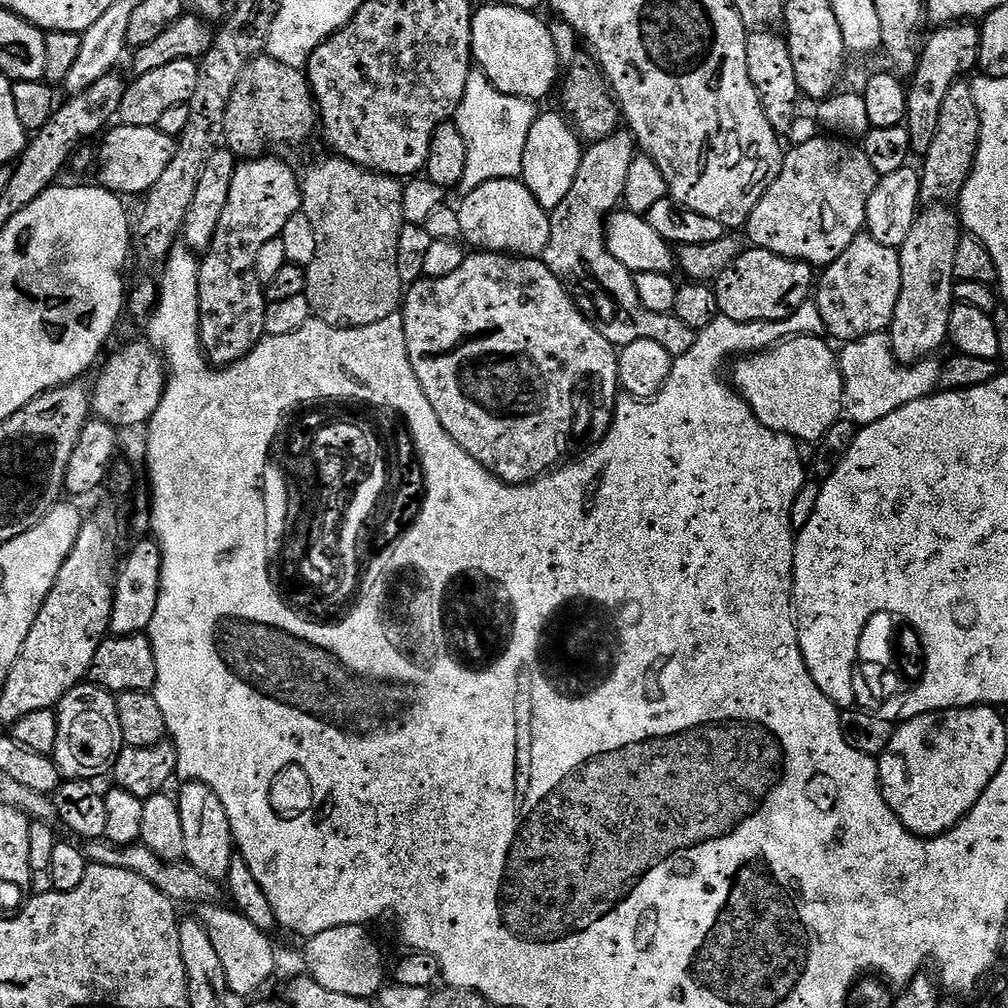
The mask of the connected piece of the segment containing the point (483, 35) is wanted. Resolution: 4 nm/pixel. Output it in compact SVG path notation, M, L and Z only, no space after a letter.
M492 2L485 8L477 7L472 14L472 58L475 67L486 74L486 78L502 94L520 96L523 100L540 102L543 96L553 95L558 84L560 63L556 57L556 47L551 27L536 17L535 11L527 8L511 8Z

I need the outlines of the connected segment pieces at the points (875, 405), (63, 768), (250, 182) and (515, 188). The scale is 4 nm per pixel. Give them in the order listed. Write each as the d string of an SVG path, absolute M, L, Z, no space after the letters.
M882 332L847 341L839 349L838 355L844 379L843 415L857 426L878 422L886 418L886 414L894 414L894 410L910 402L918 402L918 398L926 398L940 388L942 364L939 359L929 358L916 364L902 364L892 353L891 339Z
M85 682L74 686L62 697L54 709L58 720L58 738L54 741L51 757L64 780L95 781L111 769L118 754L126 747L122 738L122 725L118 722L116 696Z
M272 154L263 158L248 158L237 163L230 182L229 197L226 198L226 208L222 210L222 218L218 221L218 228L214 230L214 238L207 252L203 253L199 261L200 277L196 280L200 311L200 346L208 357L209 365L227 366L238 362L258 341L264 339L269 302L265 299L265 289L256 273L258 250L262 250L266 242L279 238L282 226L286 226L286 222L290 222L290 218L294 218L294 214L301 211L301 208L300 180L292 173L290 165L275 160Z
M519 179L491 180L467 193L458 204L460 236L465 245L485 252L502 252L525 258L539 257L550 242L549 213Z

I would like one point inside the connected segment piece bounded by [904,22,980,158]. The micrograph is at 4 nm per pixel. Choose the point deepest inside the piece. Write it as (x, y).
(942, 57)

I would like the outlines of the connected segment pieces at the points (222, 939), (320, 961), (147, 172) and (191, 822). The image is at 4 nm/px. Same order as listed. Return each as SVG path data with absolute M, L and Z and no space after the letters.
M215 903L201 905L198 918L206 926L210 942L225 967L229 991L235 997L248 996L260 989L276 968L276 954L270 942L271 937L251 925L240 912L220 906L222 905Z
M344 924L309 937L305 943L304 960L310 977L323 989L337 991L338 994L364 999L377 997L386 982L386 968L384 972L382 954L368 930L363 925Z
M117 123L103 133L99 141L98 168L100 164L99 187L115 192L121 198L128 196L143 197L162 178L166 166L170 166L170 158L174 158L177 141L171 136L162 134L157 127L126 126Z
M188 780L178 791L178 803L182 814L182 835L186 842L184 860L194 870L206 874L206 878L217 882L227 881L230 874L230 862L234 855L234 841L230 830L230 818L222 807L218 794L197 780Z

